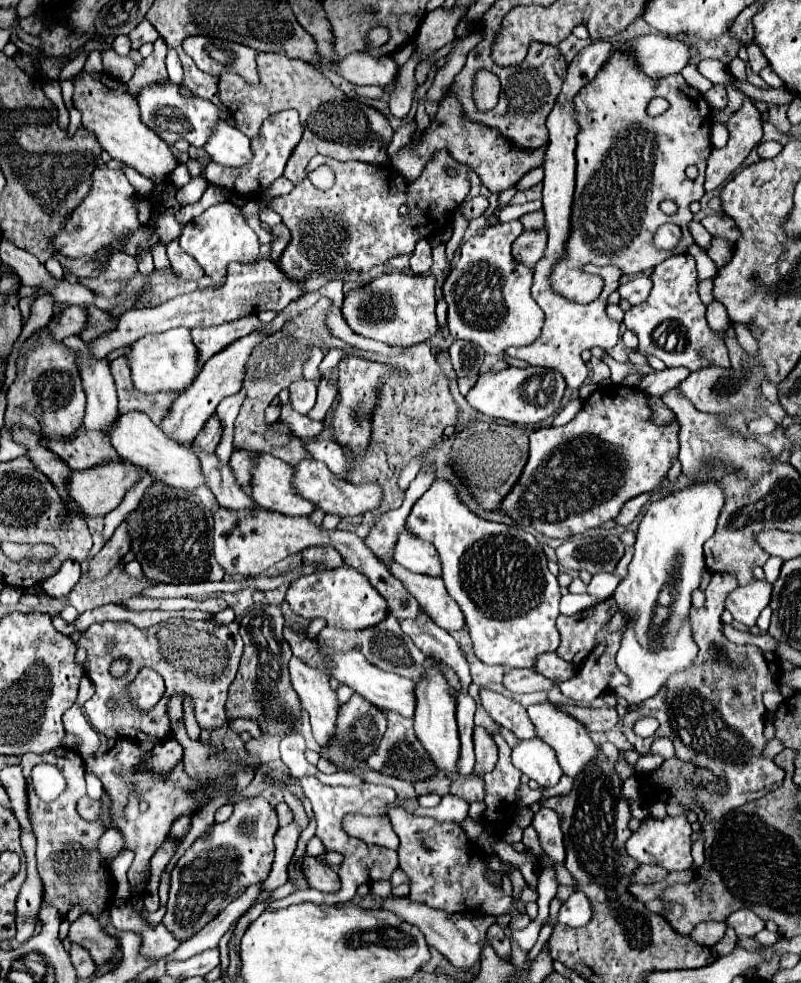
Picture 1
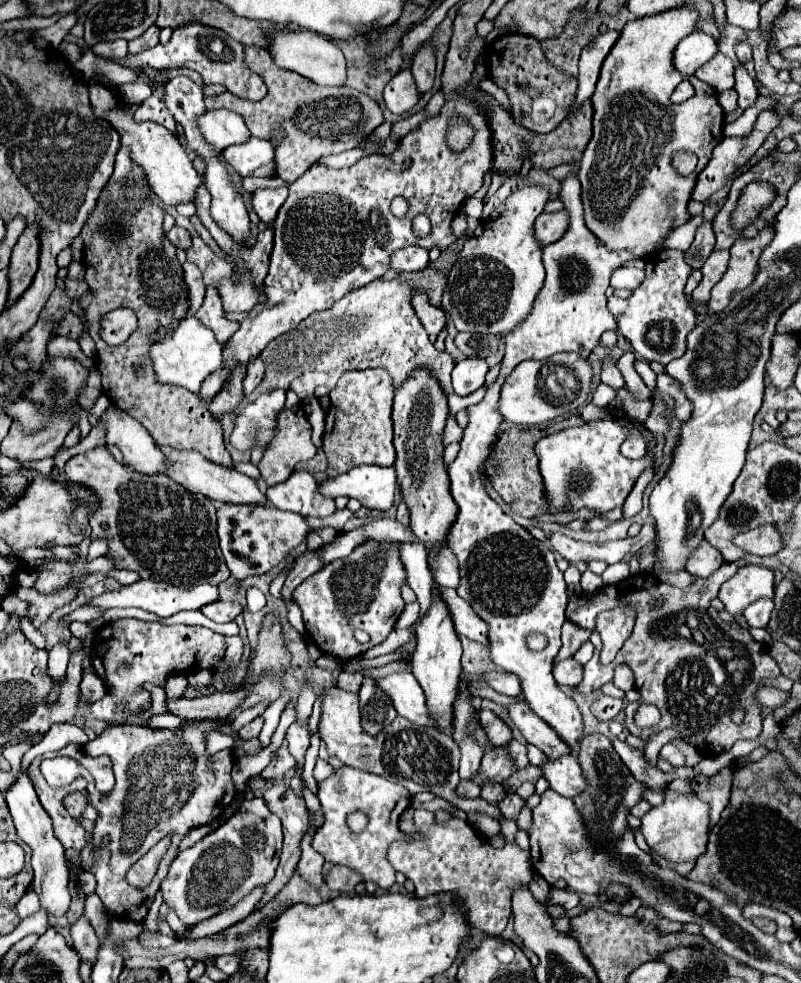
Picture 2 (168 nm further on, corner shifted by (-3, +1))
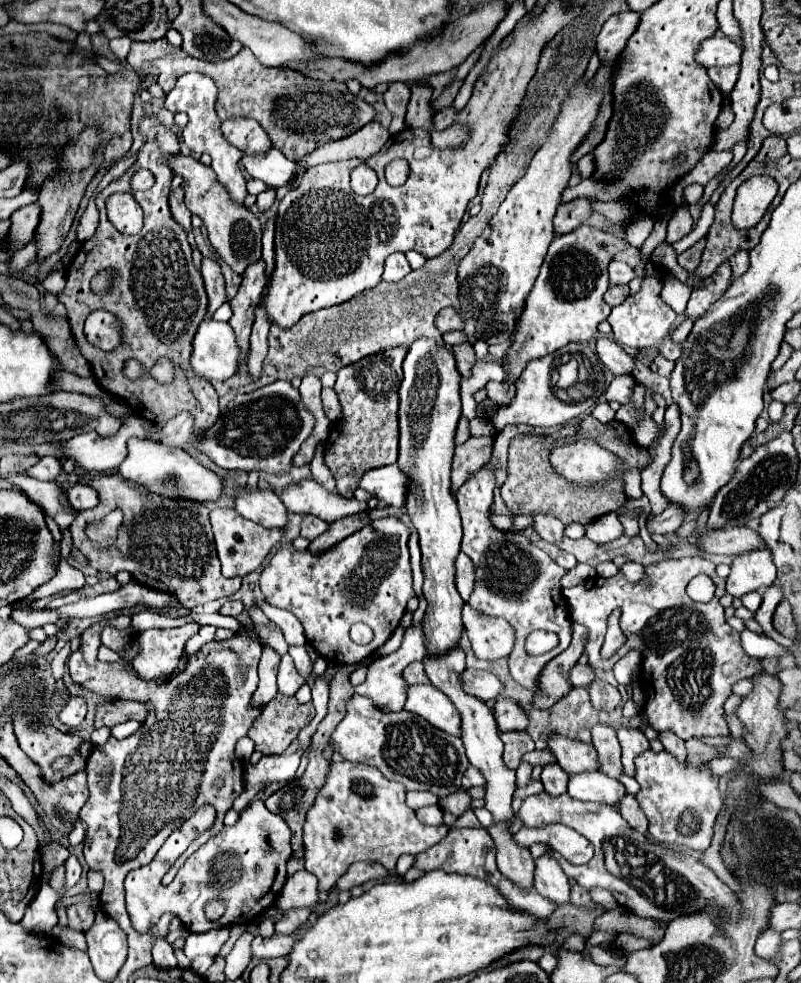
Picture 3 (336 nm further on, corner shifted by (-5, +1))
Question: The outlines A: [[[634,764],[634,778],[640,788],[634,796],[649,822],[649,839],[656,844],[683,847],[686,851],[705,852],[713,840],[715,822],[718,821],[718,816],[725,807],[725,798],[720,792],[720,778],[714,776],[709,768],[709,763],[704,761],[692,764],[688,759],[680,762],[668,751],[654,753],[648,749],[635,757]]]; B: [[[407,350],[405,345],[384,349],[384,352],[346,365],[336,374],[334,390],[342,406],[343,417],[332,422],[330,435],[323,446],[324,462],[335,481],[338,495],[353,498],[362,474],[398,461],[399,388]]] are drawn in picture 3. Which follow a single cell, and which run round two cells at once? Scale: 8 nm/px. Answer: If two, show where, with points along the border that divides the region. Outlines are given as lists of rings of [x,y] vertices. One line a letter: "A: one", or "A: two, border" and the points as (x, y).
A: one
B: one

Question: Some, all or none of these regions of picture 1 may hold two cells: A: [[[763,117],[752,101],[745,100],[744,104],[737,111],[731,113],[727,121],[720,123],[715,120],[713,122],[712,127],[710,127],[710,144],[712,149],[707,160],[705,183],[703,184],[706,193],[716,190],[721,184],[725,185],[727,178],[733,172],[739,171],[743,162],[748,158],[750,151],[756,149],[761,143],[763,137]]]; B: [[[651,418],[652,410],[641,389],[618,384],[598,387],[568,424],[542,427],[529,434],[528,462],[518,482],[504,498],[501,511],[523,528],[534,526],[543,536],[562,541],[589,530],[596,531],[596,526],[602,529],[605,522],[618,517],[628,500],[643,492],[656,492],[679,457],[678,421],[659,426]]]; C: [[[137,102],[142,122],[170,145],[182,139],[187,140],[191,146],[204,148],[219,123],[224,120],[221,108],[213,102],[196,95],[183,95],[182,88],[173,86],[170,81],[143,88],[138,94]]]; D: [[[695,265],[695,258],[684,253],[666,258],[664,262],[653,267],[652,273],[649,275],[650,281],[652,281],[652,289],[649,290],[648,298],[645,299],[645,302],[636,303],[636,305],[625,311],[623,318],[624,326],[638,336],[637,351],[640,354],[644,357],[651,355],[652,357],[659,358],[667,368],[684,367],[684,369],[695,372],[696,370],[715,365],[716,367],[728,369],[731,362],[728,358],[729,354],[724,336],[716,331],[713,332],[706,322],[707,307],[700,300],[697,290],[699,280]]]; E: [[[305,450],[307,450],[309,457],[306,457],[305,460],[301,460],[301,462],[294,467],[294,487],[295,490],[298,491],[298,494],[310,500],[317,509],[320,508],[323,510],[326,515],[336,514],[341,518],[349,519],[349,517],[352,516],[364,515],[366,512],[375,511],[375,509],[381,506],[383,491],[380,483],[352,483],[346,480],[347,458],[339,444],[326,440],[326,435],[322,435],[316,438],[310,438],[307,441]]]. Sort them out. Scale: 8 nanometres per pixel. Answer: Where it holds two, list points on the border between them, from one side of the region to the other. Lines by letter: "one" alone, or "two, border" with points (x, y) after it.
A: two, border (724, 123), (729, 133), (727, 141), (722, 147), (712, 148)
B: one
C: one
D: one
E: two, border (309, 457), (321, 460), (334, 474), (345, 479)

